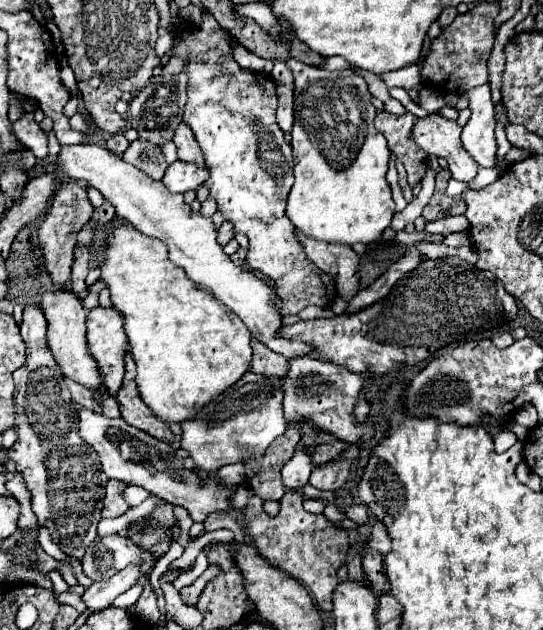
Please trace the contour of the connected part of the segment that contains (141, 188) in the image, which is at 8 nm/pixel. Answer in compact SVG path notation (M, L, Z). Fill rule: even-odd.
M73 144L61 146L57 154L57 168L73 180L81 180L97 188L107 202L111 202L121 220L131 222L141 234L149 238L157 238L169 248L169 258L173 264L185 268L187 278L195 284L209 288L211 294L231 308L251 330L253 338L267 344L273 352L283 354L285 358L297 358L309 354L309 346L305 342L281 340L277 338L277 330L281 328L281 314L273 308L275 290L267 286L255 274L235 266L231 258L223 252L223 246L217 244L217 230L211 218L203 218L199 212L193 212L189 204L183 202L183 194L169 192L163 182L157 182L127 164L123 158L115 156L107 148L95 144Z

